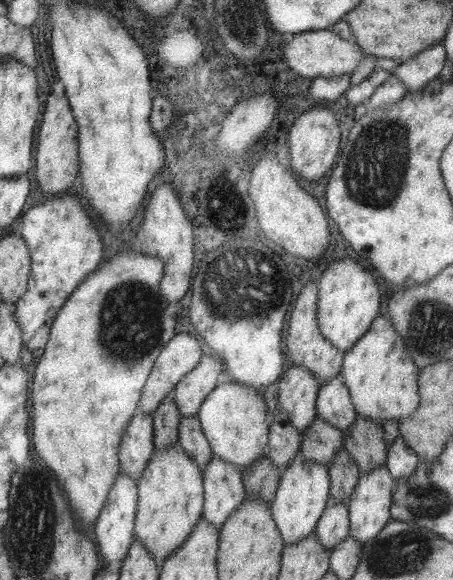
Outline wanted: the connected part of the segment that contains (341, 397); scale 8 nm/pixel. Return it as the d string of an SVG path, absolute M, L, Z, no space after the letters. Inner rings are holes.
M340 372L318 385L316 414L336 426L342 434L354 421L356 412Z

